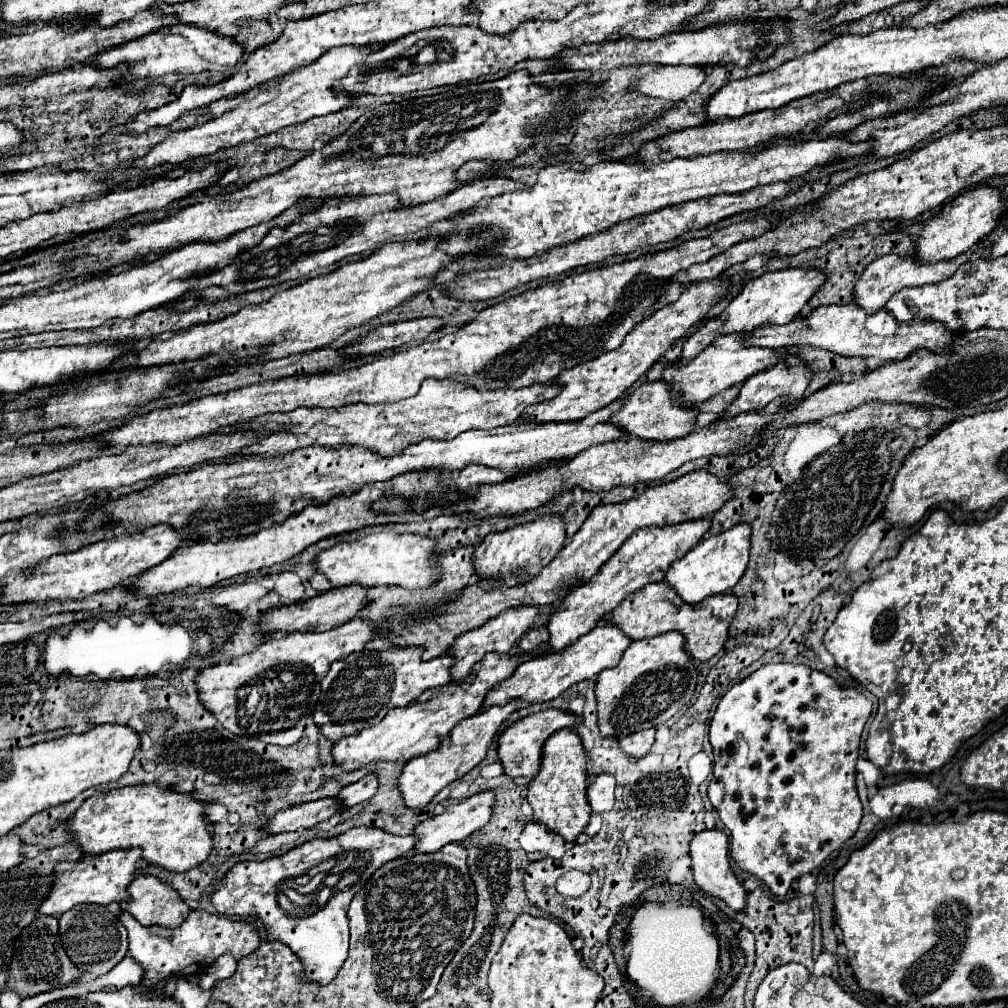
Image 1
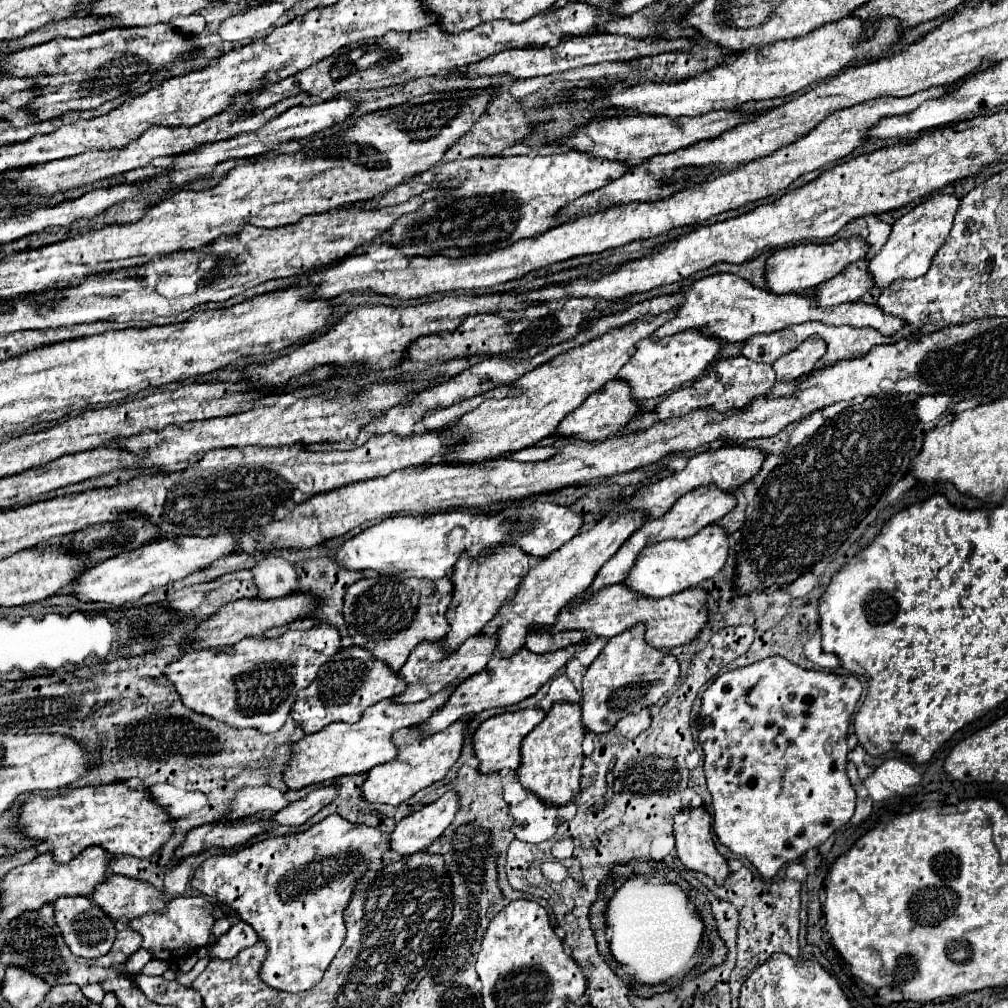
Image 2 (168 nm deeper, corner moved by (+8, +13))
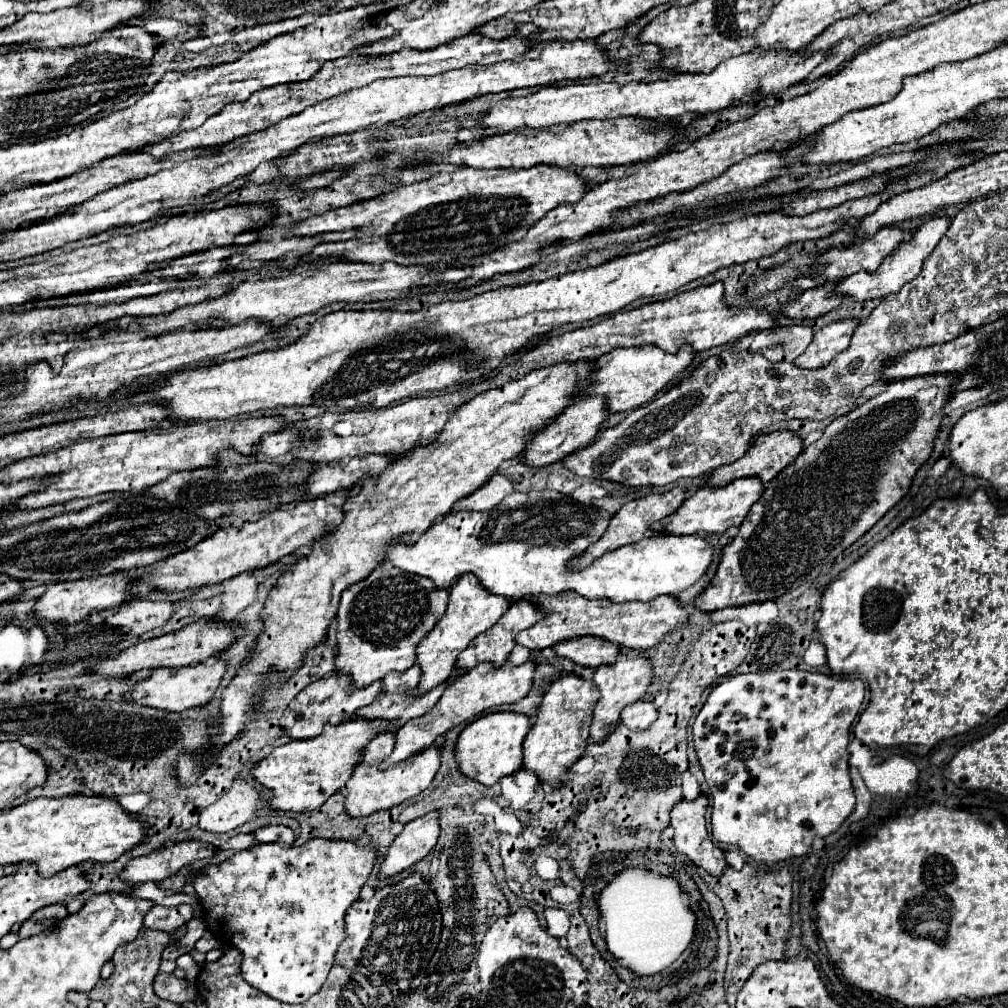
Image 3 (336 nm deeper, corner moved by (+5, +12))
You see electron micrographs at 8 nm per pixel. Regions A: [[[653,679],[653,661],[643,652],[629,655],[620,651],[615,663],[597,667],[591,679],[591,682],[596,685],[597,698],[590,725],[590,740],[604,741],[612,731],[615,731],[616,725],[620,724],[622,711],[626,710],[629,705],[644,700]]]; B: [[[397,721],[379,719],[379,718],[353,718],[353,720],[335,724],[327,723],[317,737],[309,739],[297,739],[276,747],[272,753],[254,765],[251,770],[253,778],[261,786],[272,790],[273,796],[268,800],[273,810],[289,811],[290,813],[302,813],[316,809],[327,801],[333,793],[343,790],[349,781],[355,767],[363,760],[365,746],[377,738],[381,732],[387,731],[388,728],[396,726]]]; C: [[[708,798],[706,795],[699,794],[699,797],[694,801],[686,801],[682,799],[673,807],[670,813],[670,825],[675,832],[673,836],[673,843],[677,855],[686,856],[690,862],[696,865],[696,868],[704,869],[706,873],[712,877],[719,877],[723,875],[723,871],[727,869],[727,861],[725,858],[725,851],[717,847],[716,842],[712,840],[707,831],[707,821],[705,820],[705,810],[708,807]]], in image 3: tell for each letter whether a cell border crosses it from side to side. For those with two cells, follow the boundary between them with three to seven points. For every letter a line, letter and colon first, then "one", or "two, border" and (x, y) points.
A: one
B: one
C: one

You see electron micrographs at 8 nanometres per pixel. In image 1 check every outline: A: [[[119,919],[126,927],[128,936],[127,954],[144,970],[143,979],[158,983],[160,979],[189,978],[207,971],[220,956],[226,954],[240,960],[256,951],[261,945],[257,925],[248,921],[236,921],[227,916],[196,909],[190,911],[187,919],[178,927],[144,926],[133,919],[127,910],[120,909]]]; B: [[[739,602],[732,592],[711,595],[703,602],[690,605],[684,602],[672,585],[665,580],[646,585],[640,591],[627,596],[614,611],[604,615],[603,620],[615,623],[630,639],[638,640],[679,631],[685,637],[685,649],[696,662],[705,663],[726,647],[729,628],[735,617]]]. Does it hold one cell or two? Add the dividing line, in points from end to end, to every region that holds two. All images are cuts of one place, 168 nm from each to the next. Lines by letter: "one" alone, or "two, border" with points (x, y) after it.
A: one
B: one

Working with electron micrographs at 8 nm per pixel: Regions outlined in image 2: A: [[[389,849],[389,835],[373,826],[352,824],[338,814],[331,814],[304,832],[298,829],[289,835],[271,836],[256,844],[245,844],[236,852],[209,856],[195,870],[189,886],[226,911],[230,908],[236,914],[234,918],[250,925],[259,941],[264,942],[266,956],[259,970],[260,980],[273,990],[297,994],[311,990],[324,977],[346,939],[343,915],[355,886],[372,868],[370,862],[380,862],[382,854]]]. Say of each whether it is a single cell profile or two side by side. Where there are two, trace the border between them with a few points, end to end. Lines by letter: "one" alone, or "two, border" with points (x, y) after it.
A: one

